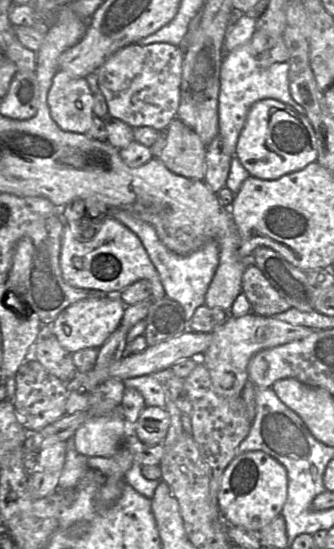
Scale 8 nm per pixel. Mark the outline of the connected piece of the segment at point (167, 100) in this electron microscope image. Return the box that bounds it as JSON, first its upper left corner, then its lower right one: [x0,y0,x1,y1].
[97,43,184,132]

